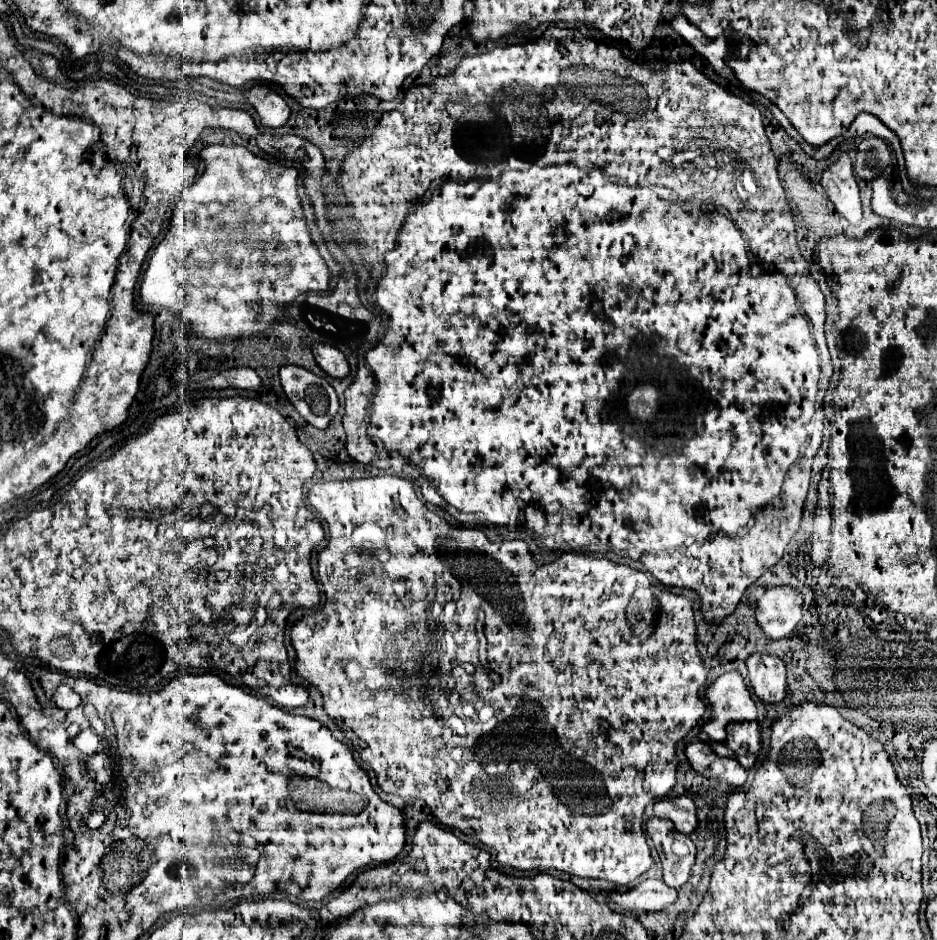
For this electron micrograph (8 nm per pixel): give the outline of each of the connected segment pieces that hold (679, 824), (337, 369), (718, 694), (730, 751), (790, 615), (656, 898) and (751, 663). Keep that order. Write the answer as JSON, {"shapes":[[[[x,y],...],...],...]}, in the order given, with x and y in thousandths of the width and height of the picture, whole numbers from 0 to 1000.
{"shapes":[[[[721,847],[721,849],[702,851],[698,855],[698,868],[717,872],[719,881],[724,885],[728,885],[728,887],[736,887],[745,877],[741,853],[734,847]]],[[[335,366],[333,377],[339,385],[339,389],[354,402],[369,402],[374,396],[374,389],[369,385],[369,379],[354,366]]],[[[785,714],[772,717],[760,730],[756,730],[753,743],[760,751],[760,764],[751,770],[749,777],[760,787],[771,789],[773,774],[781,766],[807,766],[807,749],[803,745],[803,738],[796,732],[792,719]]],[[[794,768],[794,770],[777,770],[775,774],[777,785],[775,789],[766,791],[760,789],[751,779],[745,779],[743,785],[758,791],[760,798],[771,806],[783,806],[794,817],[805,815],[809,800],[811,800],[811,777],[807,768]]],[[[841,621],[822,623],[807,640],[807,662],[820,679],[839,679],[856,657],[858,636]]],[[[687,933],[680,935],[670,947],[666,949],[655,949],[653,957],[674,970],[685,970],[685,968],[709,968],[721,957],[721,947],[711,943],[707,935],[687,936]]],[[[803,696],[796,702],[800,730],[805,738],[818,747],[832,747],[839,738],[839,711],[830,698],[822,696]]]]}

